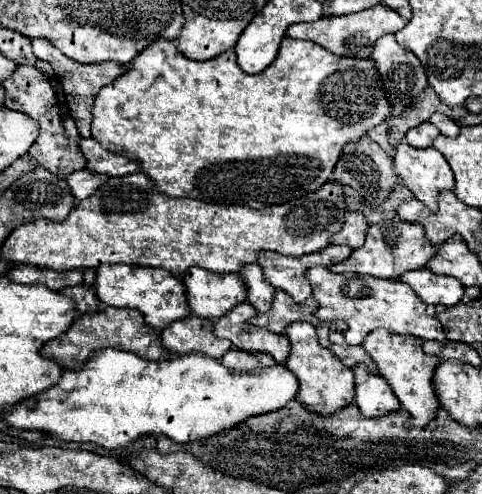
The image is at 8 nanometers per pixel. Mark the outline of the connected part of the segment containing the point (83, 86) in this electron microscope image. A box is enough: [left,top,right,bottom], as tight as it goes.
[31,39,123,139]

